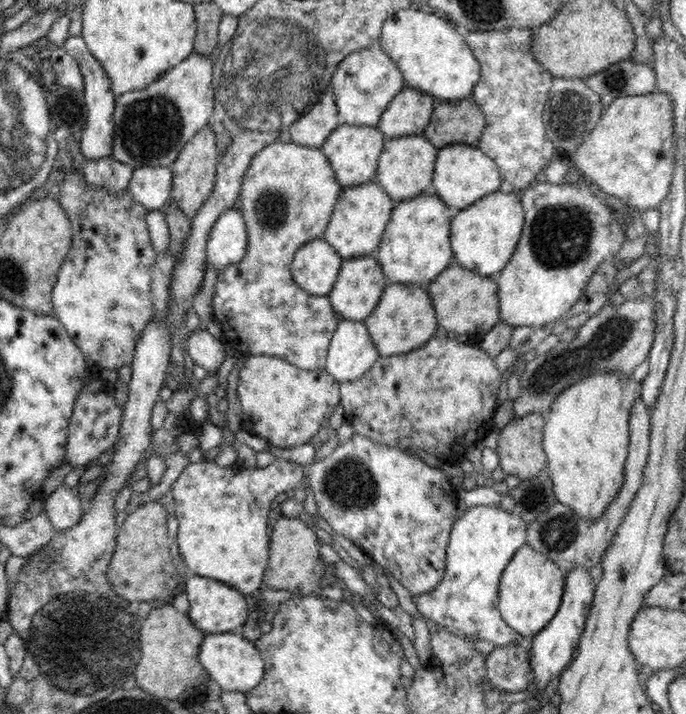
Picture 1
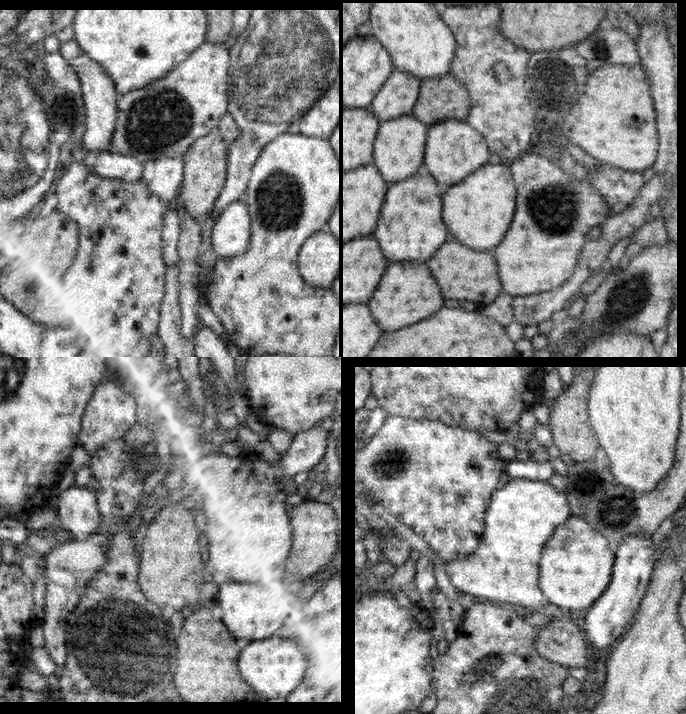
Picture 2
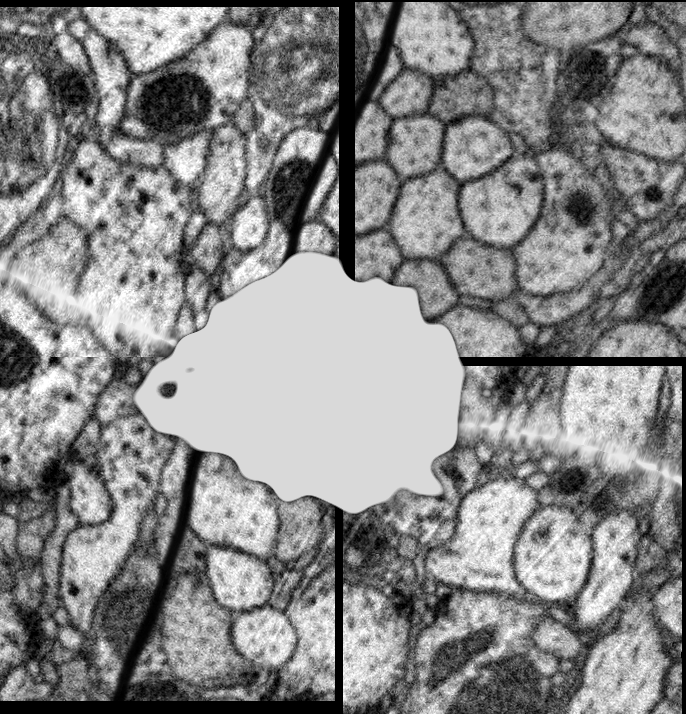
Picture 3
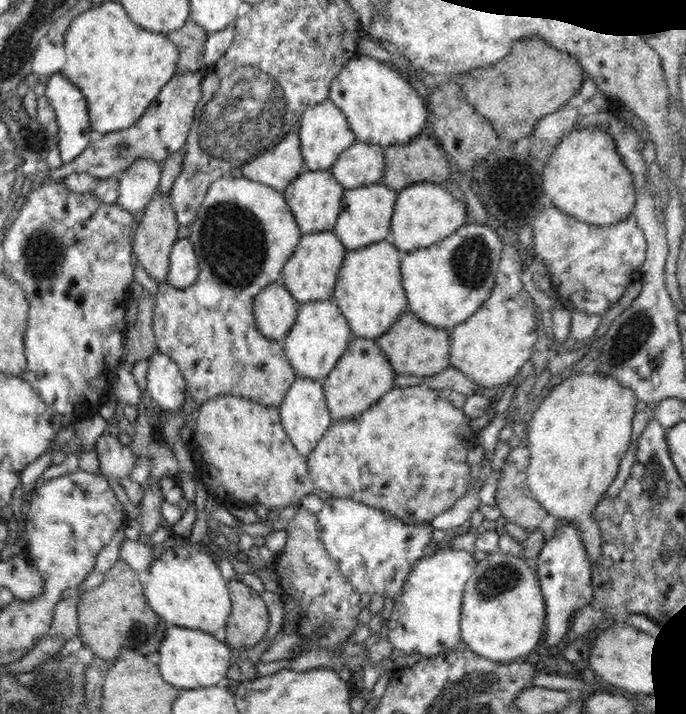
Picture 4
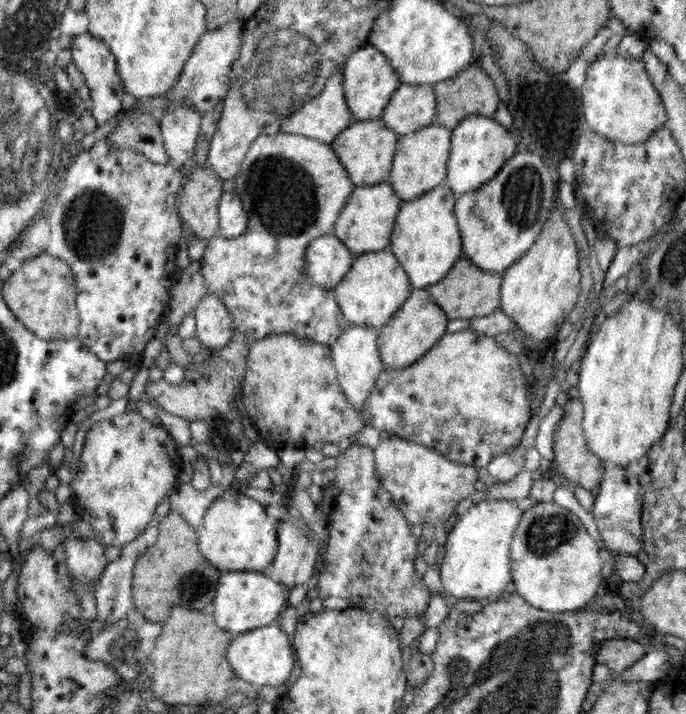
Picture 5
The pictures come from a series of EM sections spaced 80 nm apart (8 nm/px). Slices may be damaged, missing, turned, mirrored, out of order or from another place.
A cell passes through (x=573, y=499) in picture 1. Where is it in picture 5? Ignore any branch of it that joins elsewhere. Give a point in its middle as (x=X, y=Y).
(x=627, y=383)

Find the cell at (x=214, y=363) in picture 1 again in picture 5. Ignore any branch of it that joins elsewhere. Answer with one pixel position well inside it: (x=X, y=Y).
(x=215, y=326)

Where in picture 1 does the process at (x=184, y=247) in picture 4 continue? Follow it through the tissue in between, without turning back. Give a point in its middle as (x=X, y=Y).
(x=227, y=245)

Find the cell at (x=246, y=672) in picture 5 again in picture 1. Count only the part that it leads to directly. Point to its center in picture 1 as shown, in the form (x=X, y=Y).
(x=228, y=657)

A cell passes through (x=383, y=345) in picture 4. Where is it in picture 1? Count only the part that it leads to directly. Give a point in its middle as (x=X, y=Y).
(x=466, y=302)

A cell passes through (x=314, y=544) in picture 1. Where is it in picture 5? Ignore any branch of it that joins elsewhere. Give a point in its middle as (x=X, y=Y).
(x=296, y=563)

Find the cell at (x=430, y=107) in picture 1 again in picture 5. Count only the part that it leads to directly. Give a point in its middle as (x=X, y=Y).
(x=412, y=107)

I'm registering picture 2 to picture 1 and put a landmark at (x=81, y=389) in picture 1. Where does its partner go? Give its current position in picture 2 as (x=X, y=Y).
(x=99, y=377)

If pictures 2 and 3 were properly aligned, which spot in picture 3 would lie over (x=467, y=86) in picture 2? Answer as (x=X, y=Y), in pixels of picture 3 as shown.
(x=493, y=83)

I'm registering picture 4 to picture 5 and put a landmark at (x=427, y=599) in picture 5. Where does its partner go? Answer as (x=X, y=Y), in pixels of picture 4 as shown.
(x=373, y=654)

